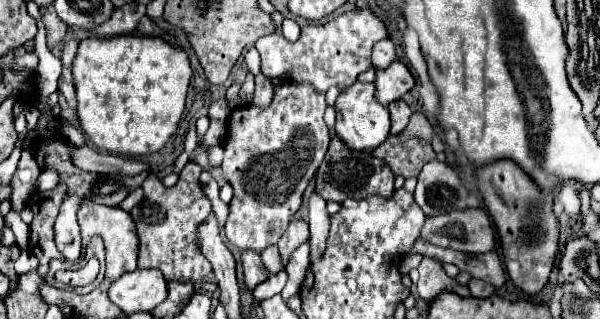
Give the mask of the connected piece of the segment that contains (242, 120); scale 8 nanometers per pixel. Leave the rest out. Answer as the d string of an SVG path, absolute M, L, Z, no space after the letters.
M283 81L273 87L273 101L269 107L251 103L231 111L221 165L233 187L225 237L241 251L253 249L261 253L269 245L277 245L285 233L291 215L301 205L303 191L321 165L331 141L323 121L325 107L325 95L315 91L313 85Z

